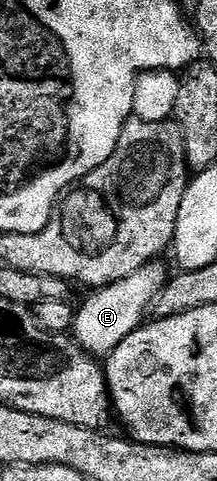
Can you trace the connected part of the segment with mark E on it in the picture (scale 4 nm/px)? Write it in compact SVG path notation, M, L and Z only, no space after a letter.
M152 262L141 266L141 270L129 274L129 278L121 278L117 282L92 291L88 295L91 297L83 305L78 305L73 325L73 339L90 356L96 358L110 356L113 350L117 350L117 346L121 346L121 342L125 342L129 334L133 334L133 330L137 330L140 324L148 319L155 299L166 287L169 279L166 266L159 263L163 262Z

